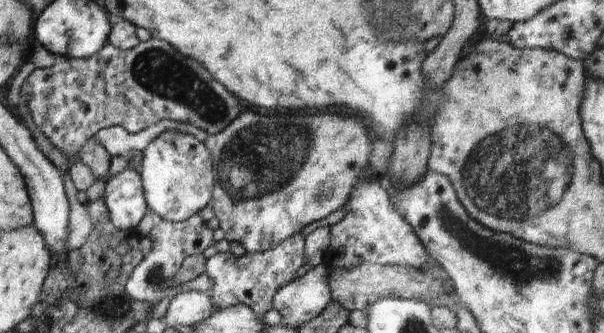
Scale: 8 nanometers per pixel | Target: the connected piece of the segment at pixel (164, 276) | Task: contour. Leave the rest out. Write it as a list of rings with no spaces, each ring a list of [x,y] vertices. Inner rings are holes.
[[[201,212],[192,215],[183,222],[161,220],[153,225],[148,234],[152,240],[150,252],[143,256],[141,262],[132,270],[125,285],[126,293],[136,301],[151,303],[153,306],[160,303],[164,297],[172,299],[181,291],[180,284],[176,283],[175,275],[186,257],[202,254],[204,249],[213,245],[213,230],[201,216]]]

